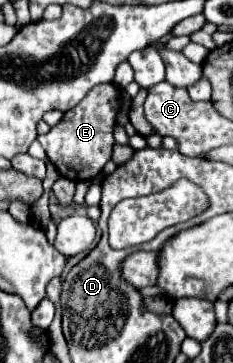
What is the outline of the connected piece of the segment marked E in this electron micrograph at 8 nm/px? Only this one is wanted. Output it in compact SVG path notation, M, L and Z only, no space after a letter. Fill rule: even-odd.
M104 83L94 87L86 97L84 103L78 103L72 111L66 111L62 121L50 129L50 133L40 135L38 141L42 143L48 159L56 165L62 177L72 181L92 181L104 169L104 165L112 157L114 147L114 127L116 115L122 107L122 91L114 83Z

